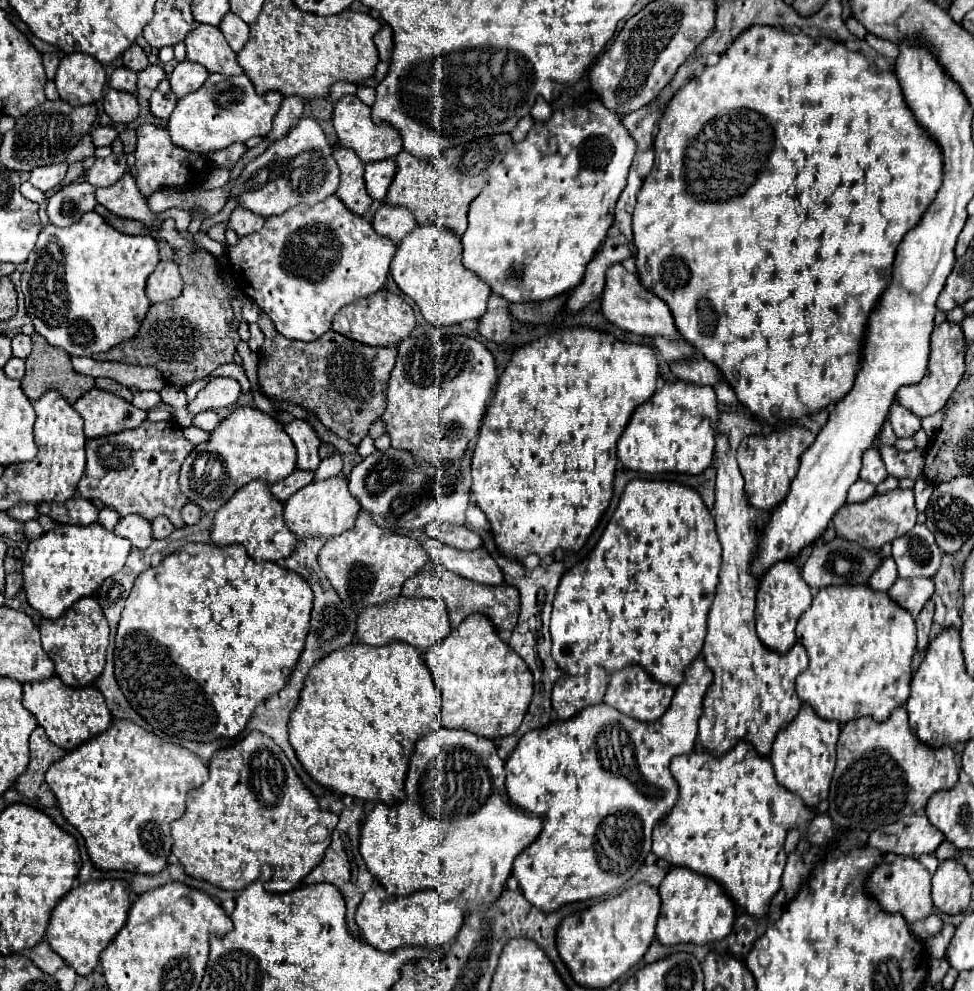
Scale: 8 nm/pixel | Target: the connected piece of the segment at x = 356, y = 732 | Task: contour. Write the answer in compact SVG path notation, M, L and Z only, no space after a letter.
M353 642L331 652L331 656L311 668L299 704L289 720L289 742L297 754L297 760L317 784L341 796L395 806L405 800L403 782L415 740L431 730L431 722L439 712L441 692L433 684L429 668L417 648L403 642L379 648Z

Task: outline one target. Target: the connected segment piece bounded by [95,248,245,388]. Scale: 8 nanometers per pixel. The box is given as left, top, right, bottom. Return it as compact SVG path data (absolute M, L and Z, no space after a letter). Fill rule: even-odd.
M205 248L183 256L179 260L179 272L183 274L185 282L183 294L171 302L153 304L141 324L139 334L107 352L97 354L97 360L155 366L167 384L181 388L203 376L209 376L215 368L233 362L233 354L241 338L237 334L239 320L235 318L231 300L245 298L245 294L237 286L229 288L219 274L217 260Z

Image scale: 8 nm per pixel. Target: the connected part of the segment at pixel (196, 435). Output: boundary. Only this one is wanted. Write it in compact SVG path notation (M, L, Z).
M189 426L189 428L183 428L183 434L185 438L191 442L191 444L201 444L203 440L209 440L209 432L197 428L197 426Z

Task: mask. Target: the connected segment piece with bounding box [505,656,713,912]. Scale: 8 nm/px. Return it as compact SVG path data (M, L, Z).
M697 656L697 660L689 666L689 670L685 672L685 682L675 690L675 696L673 696L673 702L669 706L669 710L655 722L639 722L635 718L629 718L621 712L617 712L615 708L607 706L607 704L595 704L591 708L585 708L583 712L579 712L577 716L573 716L571 720L565 720L565 722L553 722L549 724L547 728L541 728L541 730L535 730L535 732L529 732L525 734L517 748L513 750L513 754L509 756L509 760L505 762L505 788L511 802L517 804L519 808L523 810L529 810L533 812L535 816L541 818L541 832L539 832L539 838L535 838L535 842L531 842L523 852L521 856L515 860L513 864L511 875L517 878L519 886L521 886L521 892L527 896L527 900L531 904L535 904L539 910L543 912L555 912L559 910L561 906L565 904L571 904L571 902L581 902L581 900L589 900L589 898L601 898L605 894L609 894L611 890L623 886L645 862L647 854L651 852L651 832L655 828L655 824L663 822L665 816L673 810L675 802L677 802L677 796L675 794L679 788L675 784L675 778L671 776L669 772L669 764L671 764L671 758L675 756L681 756L681 754L689 754L695 746L695 738L697 738L697 720L703 712L703 696L707 692L707 688L711 686L711 668L705 666L705 660L703 656Z

